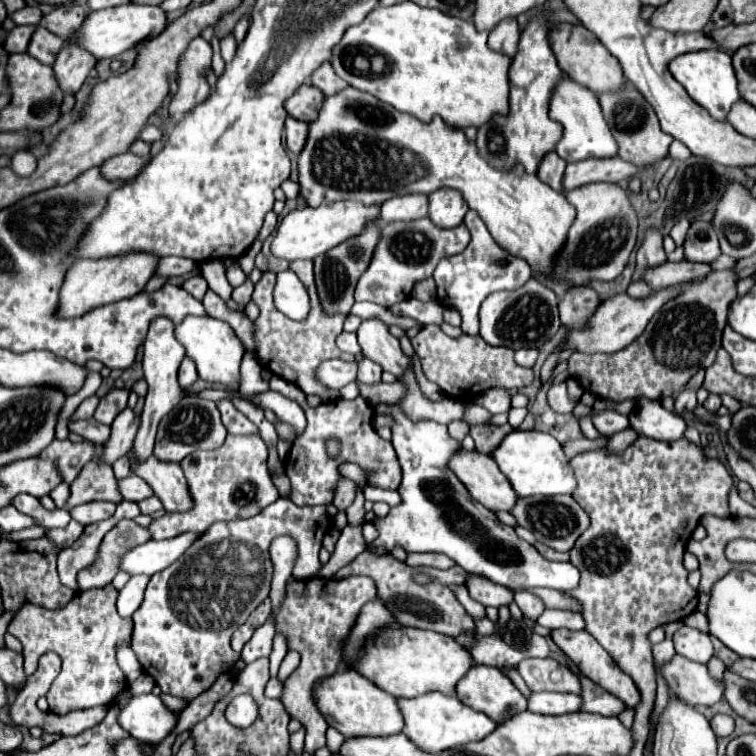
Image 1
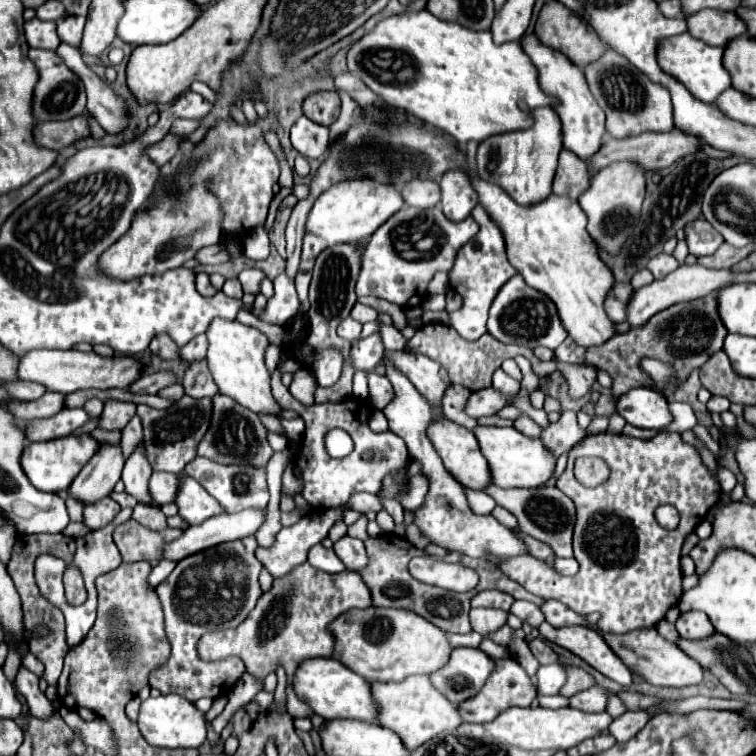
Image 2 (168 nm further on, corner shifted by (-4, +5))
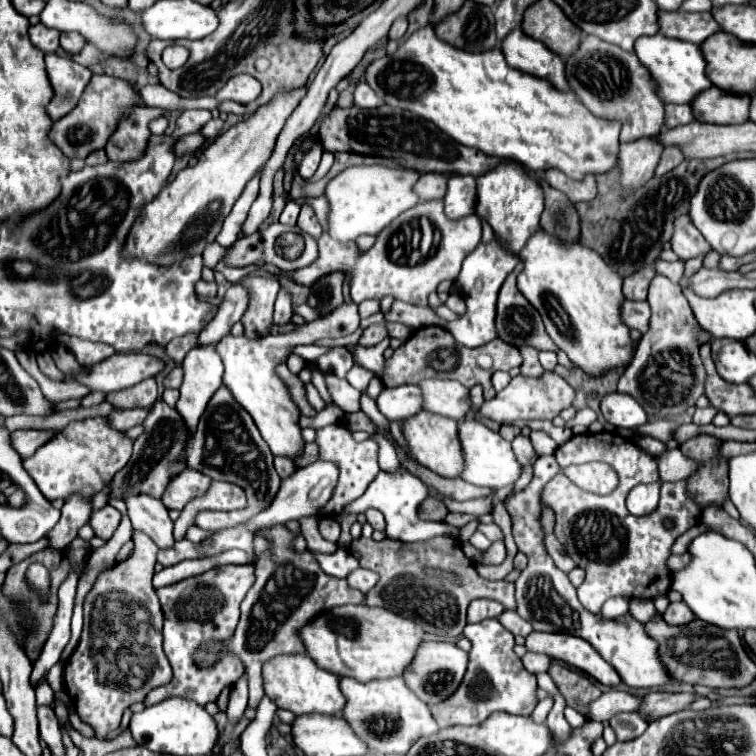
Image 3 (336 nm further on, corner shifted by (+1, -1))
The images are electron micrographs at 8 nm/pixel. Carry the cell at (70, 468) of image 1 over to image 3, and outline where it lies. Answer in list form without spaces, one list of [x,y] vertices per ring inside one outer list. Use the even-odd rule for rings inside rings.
[[[148,378],[140,384],[136,384],[134,388],[126,388],[122,392],[110,392],[106,396],[106,400],[110,404],[114,404],[120,410],[128,410],[128,408],[148,408],[156,402],[156,380]]]

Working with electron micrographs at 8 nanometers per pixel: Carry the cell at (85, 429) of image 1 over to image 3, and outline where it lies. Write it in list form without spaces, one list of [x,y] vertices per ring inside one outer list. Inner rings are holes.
[[[16,430],[10,434],[10,444],[14,444],[14,450],[22,458],[28,458],[36,448],[40,448],[52,436],[54,436],[52,432],[42,432],[42,430]]]

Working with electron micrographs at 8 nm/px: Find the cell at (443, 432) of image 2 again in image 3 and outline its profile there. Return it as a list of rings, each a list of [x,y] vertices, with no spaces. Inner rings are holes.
[[[418,412],[406,420],[402,420],[402,434],[408,442],[410,454],[418,460],[418,464],[430,468],[432,472],[444,476],[444,478],[454,478],[460,476],[462,472],[462,448],[458,442],[458,430],[456,430],[456,420],[438,416],[434,412]]]

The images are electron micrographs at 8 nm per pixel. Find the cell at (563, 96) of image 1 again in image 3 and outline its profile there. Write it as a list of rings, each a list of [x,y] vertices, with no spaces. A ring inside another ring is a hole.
[[[520,28],[508,32],[508,36],[500,44],[506,62],[522,72],[544,78],[552,82],[560,90],[568,90],[568,82],[564,76],[564,60],[550,52],[542,42],[526,36]]]

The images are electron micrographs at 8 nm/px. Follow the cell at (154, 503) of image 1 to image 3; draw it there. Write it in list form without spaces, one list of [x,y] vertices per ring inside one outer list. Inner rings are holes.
[[[138,530],[134,532],[132,540],[134,540],[134,552],[126,560],[122,560],[122,562],[114,564],[112,568],[108,568],[106,572],[102,572],[98,576],[94,588],[88,592],[88,596],[86,596],[86,632],[82,634],[80,644],[76,646],[74,654],[70,656],[70,660],[64,668],[66,692],[72,698],[80,720],[84,724],[92,726],[100,740],[104,740],[104,736],[108,732],[112,732],[120,726],[124,710],[128,706],[132,706],[134,702],[142,702],[152,688],[162,686],[172,678],[170,662],[162,650],[164,616],[162,616],[160,602],[158,602],[158,596],[152,586],[158,548],[146,534],[142,534]],[[138,604],[142,604],[144,608],[150,606],[150,610],[136,610]],[[116,614],[126,614],[126,616],[118,622]],[[144,614],[146,614],[146,622],[144,622]]]

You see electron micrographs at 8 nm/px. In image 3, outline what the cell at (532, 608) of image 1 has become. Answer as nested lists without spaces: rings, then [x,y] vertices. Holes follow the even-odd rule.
[[[506,610],[506,612],[502,612],[500,616],[498,616],[498,620],[500,620],[500,624],[506,628],[506,630],[510,630],[514,636],[528,636],[530,632],[532,632],[532,626],[526,622],[526,620],[522,620],[514,610]]]

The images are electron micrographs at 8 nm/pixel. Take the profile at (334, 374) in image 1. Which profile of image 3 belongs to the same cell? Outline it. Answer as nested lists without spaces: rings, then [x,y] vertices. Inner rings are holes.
[[[372,324],[372,326],[368,326],[368,328],[362,332],[360,344],[362,344],[362,346],[374,346],[374,344],[382,342],[386,336],[388,336],[386,324]]]

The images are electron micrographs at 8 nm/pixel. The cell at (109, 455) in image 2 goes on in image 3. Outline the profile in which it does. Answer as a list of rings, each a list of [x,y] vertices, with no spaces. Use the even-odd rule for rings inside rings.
[[[74,494],[66,500],[62,506],[62,518],[54,526],[54,532],[46,534],[48,548],[62,548],[66,550],[68,544],[78,536],[78,530],[88,524],[92,514],[90,498],[82,498],[80,494]]]

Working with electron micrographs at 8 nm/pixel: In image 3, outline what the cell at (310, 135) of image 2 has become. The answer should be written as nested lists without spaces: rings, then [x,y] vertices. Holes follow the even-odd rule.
[[[316,144],[316,146],[304,156],[304,160],[300,162],[298,172],[300,172],[302,178],[310,178],[310,176],[314,176],[316,168],[318,168],[318,164],[320,164],[320,156],[322,156],[322,146]]]

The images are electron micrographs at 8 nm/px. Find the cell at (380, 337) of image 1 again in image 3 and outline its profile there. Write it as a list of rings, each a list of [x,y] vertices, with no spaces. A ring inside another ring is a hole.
[[[422,380],[420,382],[424,394],[424,408],[448,416],[452,420],[464,420],[472,410],[470,390],[454,380]]]

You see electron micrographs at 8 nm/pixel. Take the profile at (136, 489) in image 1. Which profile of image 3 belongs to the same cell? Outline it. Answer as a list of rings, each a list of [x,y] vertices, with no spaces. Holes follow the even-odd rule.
[[[186,468],[186,472],[180,472],[168,484],[162,502],[170,510],[182,510],[186,502],[194,500],[194,496],[206,494],[206,488],[210,488],[210,484],[212,484],[210,476],[202,472],[194,472],[194,468]]]

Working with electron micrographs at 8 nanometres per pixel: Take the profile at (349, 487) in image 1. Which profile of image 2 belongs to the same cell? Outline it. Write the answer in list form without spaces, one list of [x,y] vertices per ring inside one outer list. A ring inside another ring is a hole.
[[[359,492],[359,494],[353,494],[351,498],[349,498],[349,502],[347,502],[347,506],[351,508],[351,510],[357,510],[357,512],[369,512],[369,510],[373,510],[373,512],[379,512],[383,506],[379,504],[379,500],[377,500],[377,496],[375,494],[367,494],[367,492]]]

